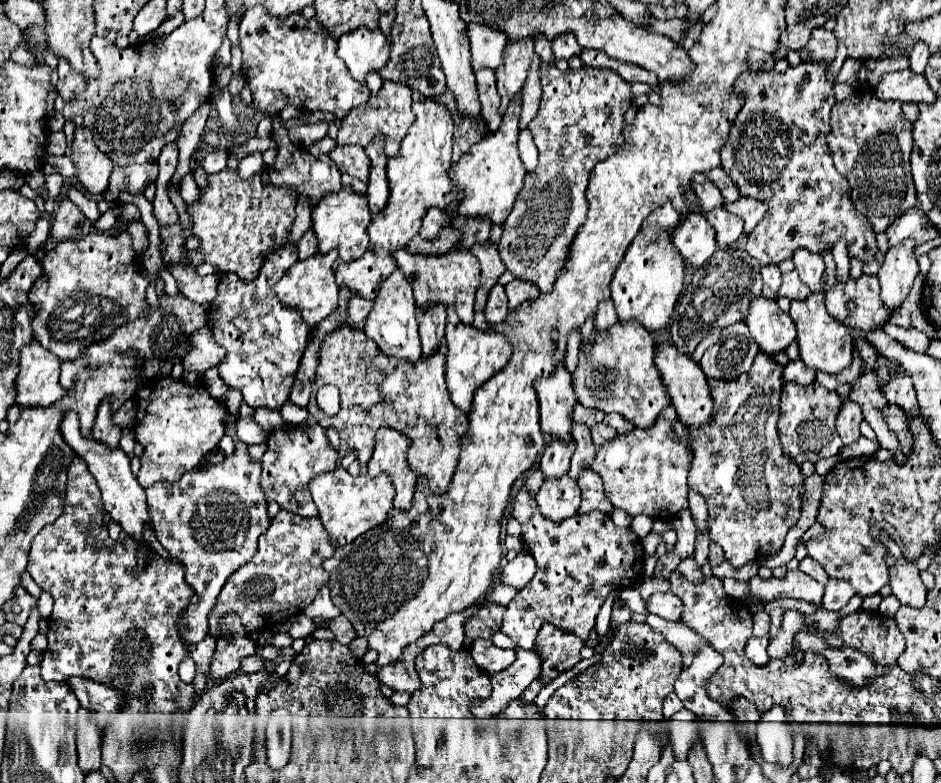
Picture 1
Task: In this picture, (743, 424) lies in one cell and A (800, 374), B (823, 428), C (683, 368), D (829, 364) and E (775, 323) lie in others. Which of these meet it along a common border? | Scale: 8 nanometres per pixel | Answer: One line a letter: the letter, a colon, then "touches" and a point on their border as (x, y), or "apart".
A: touches (781, 375)
B: touches (778, 432)
C: touches (712, 407)
D: apart
E: touches (766, 353)

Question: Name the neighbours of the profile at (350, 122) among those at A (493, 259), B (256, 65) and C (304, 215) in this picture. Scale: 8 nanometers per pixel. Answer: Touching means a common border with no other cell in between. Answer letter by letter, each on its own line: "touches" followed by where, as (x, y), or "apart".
A: apart
B: touches (356, 107)
C: apart

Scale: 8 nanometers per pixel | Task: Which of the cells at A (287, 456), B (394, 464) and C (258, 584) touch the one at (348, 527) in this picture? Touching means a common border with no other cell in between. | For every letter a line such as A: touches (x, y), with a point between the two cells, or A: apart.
A: touches (310, 492)
B: touches (391, 482)
C: touches (326, 532)

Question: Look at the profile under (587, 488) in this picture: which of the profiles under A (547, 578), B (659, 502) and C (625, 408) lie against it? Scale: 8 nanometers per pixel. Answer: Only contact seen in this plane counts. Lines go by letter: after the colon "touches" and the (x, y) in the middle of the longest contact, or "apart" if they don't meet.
A: touches (594, 510)
B: touches (603, 486)
C: apart

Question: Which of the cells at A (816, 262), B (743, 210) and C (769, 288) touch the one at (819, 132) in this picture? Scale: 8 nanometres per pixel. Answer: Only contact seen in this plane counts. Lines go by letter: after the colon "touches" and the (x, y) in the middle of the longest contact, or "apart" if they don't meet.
A: touches (808, 251)
B: touches (765, 213)
C: touches (770, 263)

